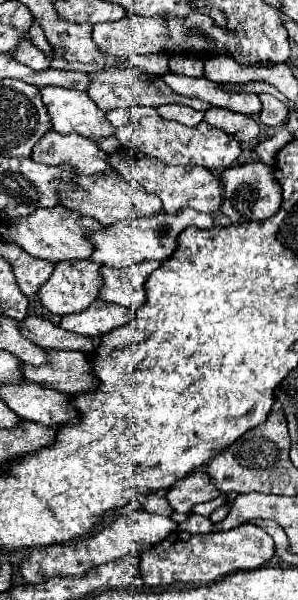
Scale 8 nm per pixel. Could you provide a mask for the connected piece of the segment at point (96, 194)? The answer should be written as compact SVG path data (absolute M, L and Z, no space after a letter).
M111 168L111 172L105 172L103 176L77 176L75 182L77 182L75 190L65 190L65 192L59 190L59 202L69 210L95 218L103 226L115 224L117 220L125 220L125 218L153 216L157 212L163 212L161 200L157 196L149 194L139 184L125 180L115 168Z

